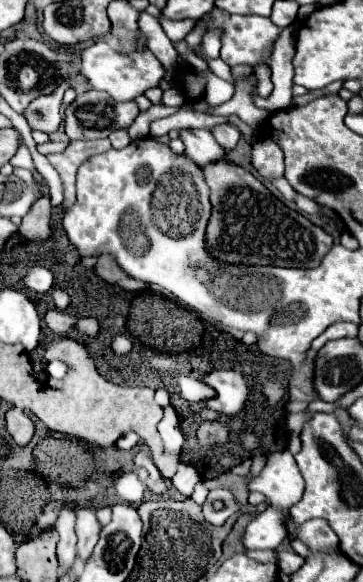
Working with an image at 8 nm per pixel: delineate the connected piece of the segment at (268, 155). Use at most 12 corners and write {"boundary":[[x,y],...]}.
{"boundary":[[274,141],[252,145],[252,165],[266,181],[284,175],[284,155]]}

